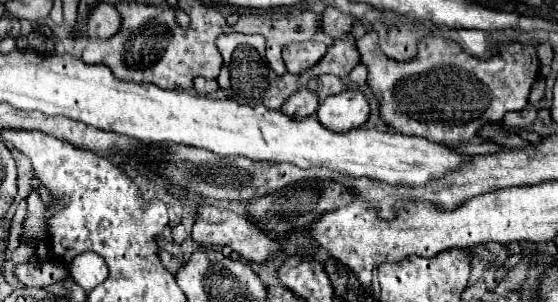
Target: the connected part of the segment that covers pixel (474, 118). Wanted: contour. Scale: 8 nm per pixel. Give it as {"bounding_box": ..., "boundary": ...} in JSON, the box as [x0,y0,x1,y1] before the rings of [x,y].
{"bounding_box":[357,31,539,145],"boundary":[[[369,31],[365,37],[361,37],[359,41],[357,41],[357,51],[359,51],[359,55],[361,55],[361,63],[367,67],[367,71],[369,71],[369,75],[367,75],[367,85],[371,87],[371,91],[373,91],[373,95],[377,97],[377,101],[379,101],[379,119],[381,121],[385,121],[391,129],[395,129],[397,133],[403,133],[403,135],[419,135],[419,137],[427,137],[427,139],[431,139],[431,141],[439,141],[439,143],[447,143],[447,145],[461,145],[461,143],[467,143],[469,139],[473,139],[473,137],[477,137],[479,133],[481,133],[481,129],[487,125],[487,123],[491,123],[491,125],[503,125],[503,115],[507,113],[507,111],[521,111],[525,105],[527,105],[527,95],[529,95],[529,89],[531,89],[531,85],[533,85],[533,81],[537,79],[537,75],[539,75],[539,59],[537,59],[537,51],[535,51],[535,47],[533,45],[521,45],[521,43],[509,43],[507,47],[503,47],[503,51],[501,53],[497,53],[497,55],[493,55],[491,59],[485,59],[485,61],[481,61],[481,59],[477,59],[477,57],[473,57],[473,55],[467,55],[457,43],[453,43],[451,41],[451,49],[449,49],[449,41],[445,41],[445,39],[441,39],[441,37],[435,37],[435,35],[427,35],[421,43],[419,43],[419,51],[417,51],[417,55],[411,59],[411,61],[395,61],[395,59],[389,59],[387,55],[383,55],[379,49],[377,49],[377,33],[375,31]]]}

